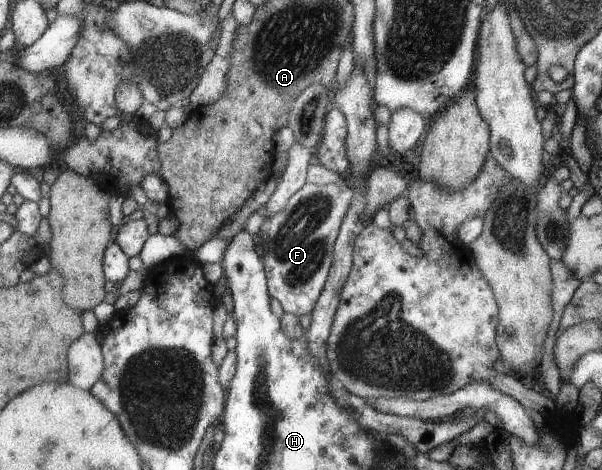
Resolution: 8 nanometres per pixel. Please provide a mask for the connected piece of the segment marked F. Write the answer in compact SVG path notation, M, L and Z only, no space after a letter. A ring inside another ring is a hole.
M305 182L286 199L284 206L278 212L266 218L259 237L263 271L267 276L267 293L280 303L284 313L300 317L308 314L315 307L316 298L319 298L323 292L322 284L327 280L328 266L332 262L334 238L339 234L339 228L352 199L354 199L354 190L348 185L315 185Z

